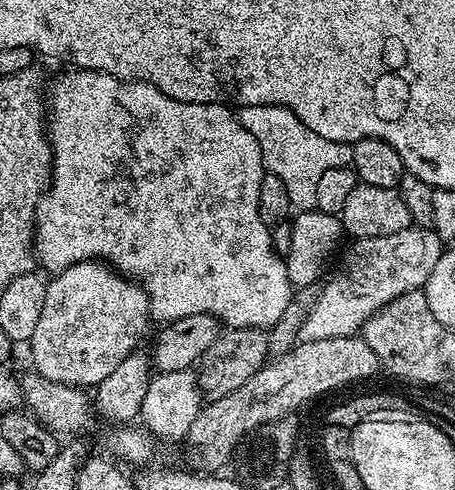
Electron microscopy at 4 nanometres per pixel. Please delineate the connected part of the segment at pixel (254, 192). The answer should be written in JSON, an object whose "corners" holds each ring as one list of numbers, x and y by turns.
{"corners":[[67,69,63,76,49,87,49,138,53,152,51,181,39,207,35,210,35,257,38,266,47,273,64,271,69,265,88,261,102,261,127,280,142,287,148,297,148,309,152,320,160,319,166,325,193,313,205,313,218,319,224,328,257,327,270,329,285,313,293,294,293,286,287,275,284,256,275,251,271,243,271,230,259,212,261,181,265,174,261,145,253,141,253,133,241,125,238,114,222,103,186,103,177,101,161,89,148,83,136,83,107,75,101,69,84,71]]}

